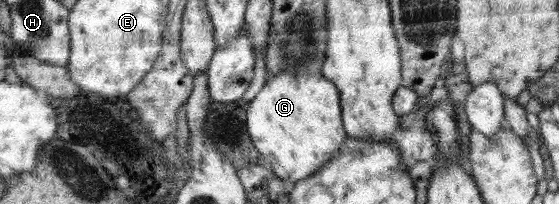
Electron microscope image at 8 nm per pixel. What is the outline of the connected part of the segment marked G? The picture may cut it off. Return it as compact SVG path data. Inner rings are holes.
M321 72L270 74L258 94L249 101L247 131L254 148L270 160L272 173L291 186L318 173L347 140L340 91Z

